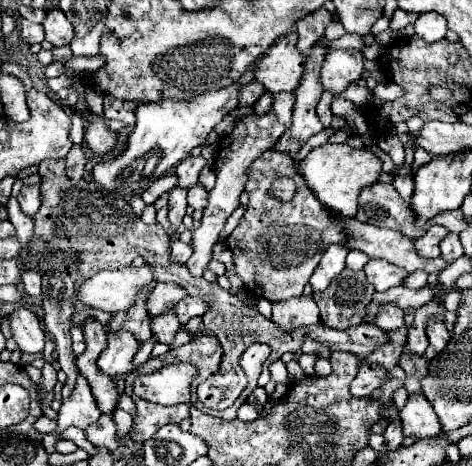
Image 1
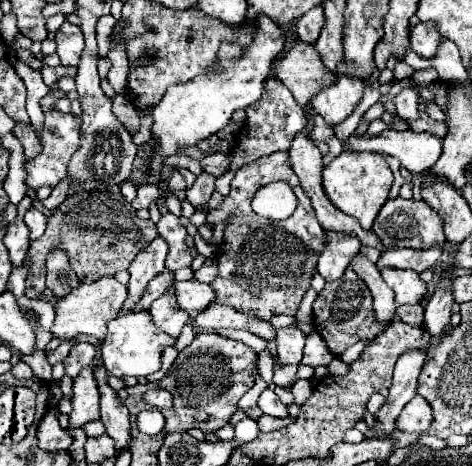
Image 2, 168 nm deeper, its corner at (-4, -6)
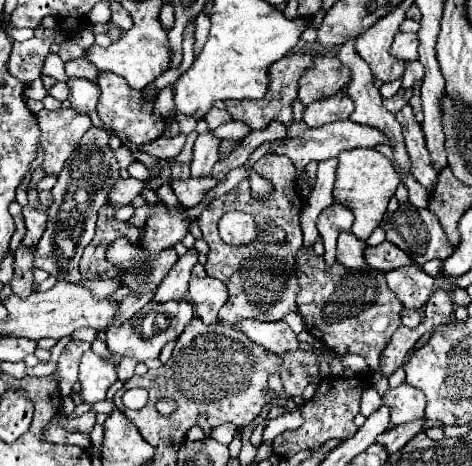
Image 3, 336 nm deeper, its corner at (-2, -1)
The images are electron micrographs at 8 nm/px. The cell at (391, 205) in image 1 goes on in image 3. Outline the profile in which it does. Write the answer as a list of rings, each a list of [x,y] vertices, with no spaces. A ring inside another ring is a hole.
[[[401,203],[399,209],[389,219],[383,219],[381,227],[387,233],[387,241],[391,241],[399,249],[403,249],[407,255],[411,255],[411,259],[417,265],[423,265],[431,259],[441,259],[443,261],[453,253],[453,245],[449,243],[445,231],[441,229],[439,219],[427,207],[415,207],[411,203]]]

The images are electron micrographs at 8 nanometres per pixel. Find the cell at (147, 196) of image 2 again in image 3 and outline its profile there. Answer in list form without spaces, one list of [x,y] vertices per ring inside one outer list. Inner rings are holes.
[[[119,179],[109,195],[109,199],[115,203],[115,207],[123,207],[123,205],[129,205],[137,195],[141,195],[141,191],[145,189],[145,181],[139,181],[139,179]]]

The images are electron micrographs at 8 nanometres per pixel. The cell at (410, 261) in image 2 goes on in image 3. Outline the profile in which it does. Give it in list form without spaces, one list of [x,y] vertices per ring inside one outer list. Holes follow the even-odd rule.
[[[383,241],[381,245],[377,247],[367,247],[365,249],[365,259],[371,267],[379,269],[379,271],[391,271],[391,269],[399,269],[399,267],[405,267],[405,265],[411,265],[413,259],[401,251],[397,245],[389,243],[389,241]]]

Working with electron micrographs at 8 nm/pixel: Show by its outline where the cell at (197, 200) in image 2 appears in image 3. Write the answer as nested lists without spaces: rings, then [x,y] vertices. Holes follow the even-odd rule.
[[[203,133],[197,137],[193,147],[193,161],[191,161],[191,177],[209,177],[213,165],[219,161],[217,157],[219,141],[211,133]]]

